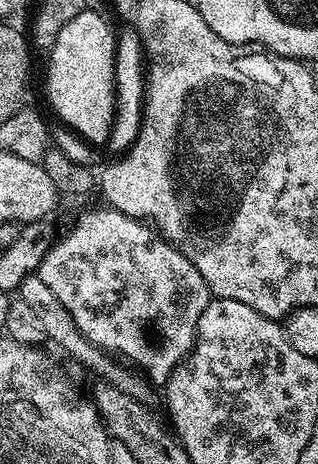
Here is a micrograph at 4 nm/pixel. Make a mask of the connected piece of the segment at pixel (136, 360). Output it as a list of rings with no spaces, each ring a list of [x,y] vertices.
[[[100,205],[97,211],[82,212],[76,224],[53,243],[38,274],[46,289],[50,289],[50,293],[62,301],[66,313],[74,317],[76,328],[95,347],[113,356],[123,357],[153,385],[167,384],[172,370],[192,352],[196,344],[198,317],[202,317],[202,309],[206,309],[210,298],[202,273],[198,273],[187,257],[155,227],[107,205]]]

